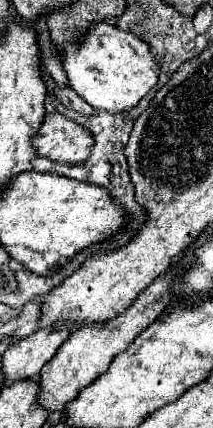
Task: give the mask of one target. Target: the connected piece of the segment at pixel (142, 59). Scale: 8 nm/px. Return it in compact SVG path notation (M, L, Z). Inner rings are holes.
M107 22L91 24L79 42L67 44L63 50L63 70L69 86L93 108L105 112L123 112L133 108L155 84L159 68L155 56L135 34L119 30Z

